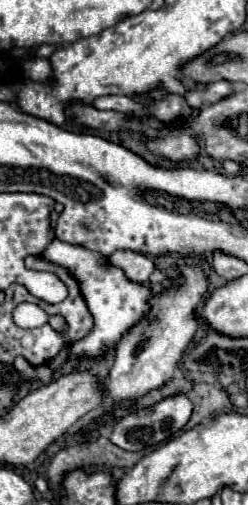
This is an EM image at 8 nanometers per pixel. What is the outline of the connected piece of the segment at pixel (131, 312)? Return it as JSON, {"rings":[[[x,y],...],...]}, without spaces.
{"rings":[[[53,239],[49,243],[49,247],[43,251],[43,257],[51,263],[67,267],[73,273],[73,277],[79,281],[85,303],[87,303],[87,307],[89,307],[89,311],[95,319],[93,331],[85,339],[71,345],[71,349],[69,349],[71,359],[81,359],[81,357],[97,359],[97,357],[103,357],[109,351],[115,351],[117,343],[137,323],[141,323],[141,319],[145,317],[145,311],[149,311],[151,287],[127,279],[127,275],[119,267],[103,265],[107,261],[105,255],[89,251],[85,247],[77,247],[77,245],[69,245],[69,243],[63,243],[59,239]]]}

